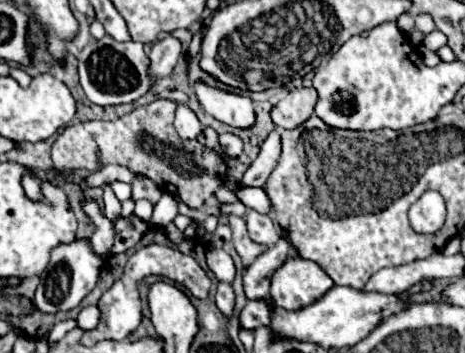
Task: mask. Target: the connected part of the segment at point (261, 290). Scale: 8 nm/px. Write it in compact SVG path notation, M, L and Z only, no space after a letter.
M281 237L275 247L267 249L253 265L249 265L243 273L243 289L247 299L267 299L269 285L271 285L271 273L283 263L283 257L289 253L289 243Z

